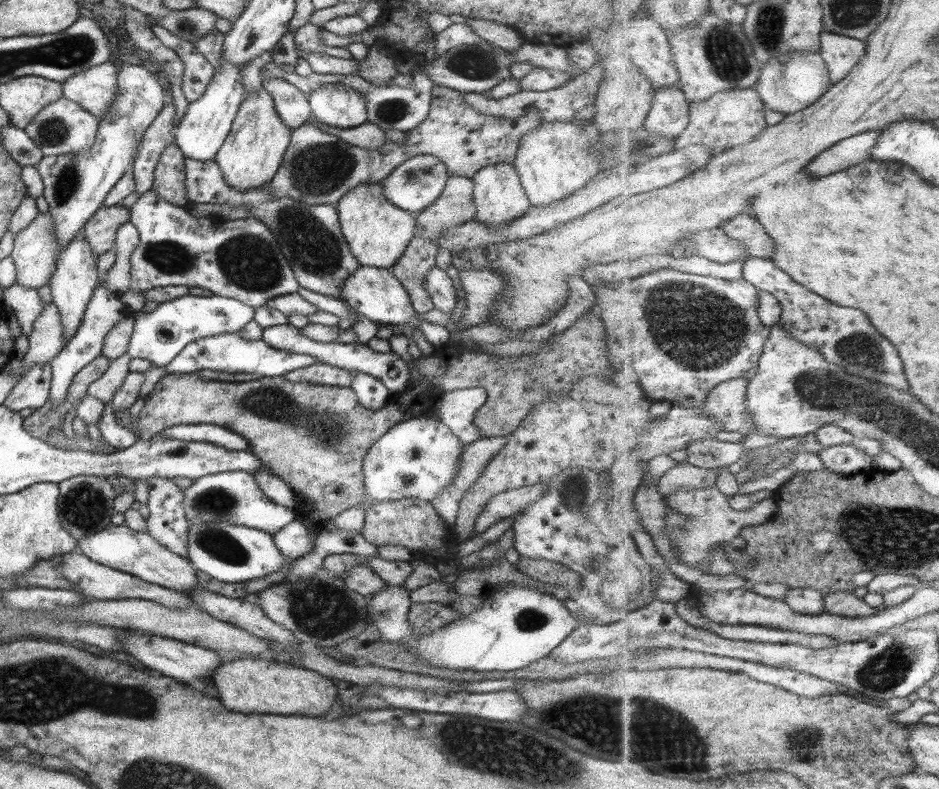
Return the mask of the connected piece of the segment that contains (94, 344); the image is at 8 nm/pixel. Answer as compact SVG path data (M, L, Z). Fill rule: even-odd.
M97 286L94 289L91 298L87 302L87 307L79 323L79 326L73 333L73 338L67 340L67 346L52 358L48 365L51 371L50 389L48 400L53 407L58 407L64 399L67 392L67 385L70 384L72 376L79 372L86 364L89 364L96 356L99 356L103 349L103 339L105 334L115 326L123 317L127 317L129 312L133 312L119 302L119 295L103 286Z

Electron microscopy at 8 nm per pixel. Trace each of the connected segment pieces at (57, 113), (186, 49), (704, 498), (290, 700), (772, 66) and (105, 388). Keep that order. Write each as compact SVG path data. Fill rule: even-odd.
M62 96L59 100L44 106L33 116L24 131L33 144L39 147L42 156L59 156L86 150L95 142L97 127L98 120L94 116Z
M153 25L150 31L163 46L170 48L181 60L183 65L181 88L184 97L188 101L197 98L204 91L206 85L211 82L211 78L215 74L214 66L211 66L191 43L169 34L164 28Z
M708 486L701 489L677 489L676 492L673 491L665 496L664 500L670 504L669 509L688 516L686 525L672 530L671 538L678 542L682 562L699 570L713 556L715 546L722 544L722 542L729 544L733 538L740 536L740 532L745 527L767 523L778 511L778 504L773 496L763 499L747 510L733 510L729 506L729 496L723 494L718 486Z
M253 656L239 659L223 657L223 662L212 672L210 681L217 688L221 704L231 712L319 716L338 698L330 678L295 664L255 659Z
M788 50L784 55L762 64L762 73L755 85L767 108L790 115L815 104L832 87L830 70L821 52L806 53Z
M125 352L125 354L119 358L109 359L110 363L105 369L105 372L103 372L103 374L97 380L95 380L95 382L92 382L87 387L87 394L89 396L96 398L103 403L109 402L109 400L111 400L113 393L119 388L119 386L121 386L121 384L123 384L123 381L126 379L126 375L129 373L127 370L127 363L131 358L129 358L126 354L127 352Z

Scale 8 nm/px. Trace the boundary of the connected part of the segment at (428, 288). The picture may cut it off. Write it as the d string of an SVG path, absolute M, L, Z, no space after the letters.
M433 265L425 273L423 285L425 285L425 292L429 295L429 299L435 309L443 314L453 310L456 303L456 292L444 270Z

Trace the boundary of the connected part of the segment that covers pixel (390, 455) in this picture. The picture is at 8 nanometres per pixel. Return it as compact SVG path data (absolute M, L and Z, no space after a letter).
M420 416L392 426L366 452L362 464L366 498L353 508L338 512L325 520L335 528L349 532L362 532L364 506L371 501L418 498L425 502L444 492L454 480L464 444L441 421Z

